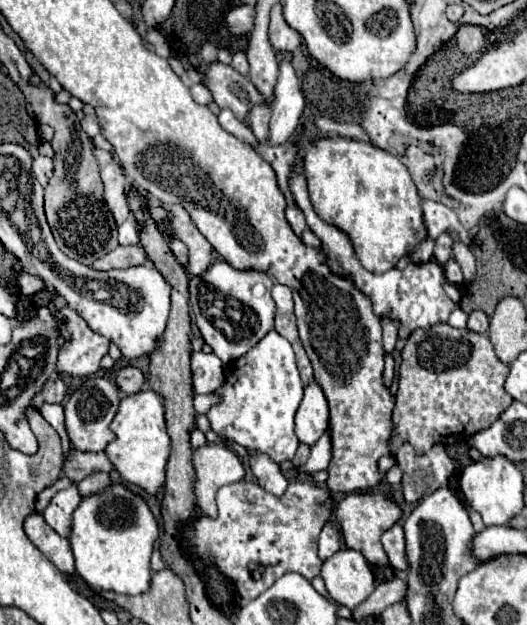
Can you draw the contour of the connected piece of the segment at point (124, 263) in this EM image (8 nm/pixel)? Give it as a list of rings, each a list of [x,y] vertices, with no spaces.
[[[130,245],[130,247],[116,247],[108,255],[96,259],[92,263],[94,269],[98,271],[110,271],[110,269],[128,269],[132,265],[152,265],[150,259],[146,257],[144,249],[140,245]]]

